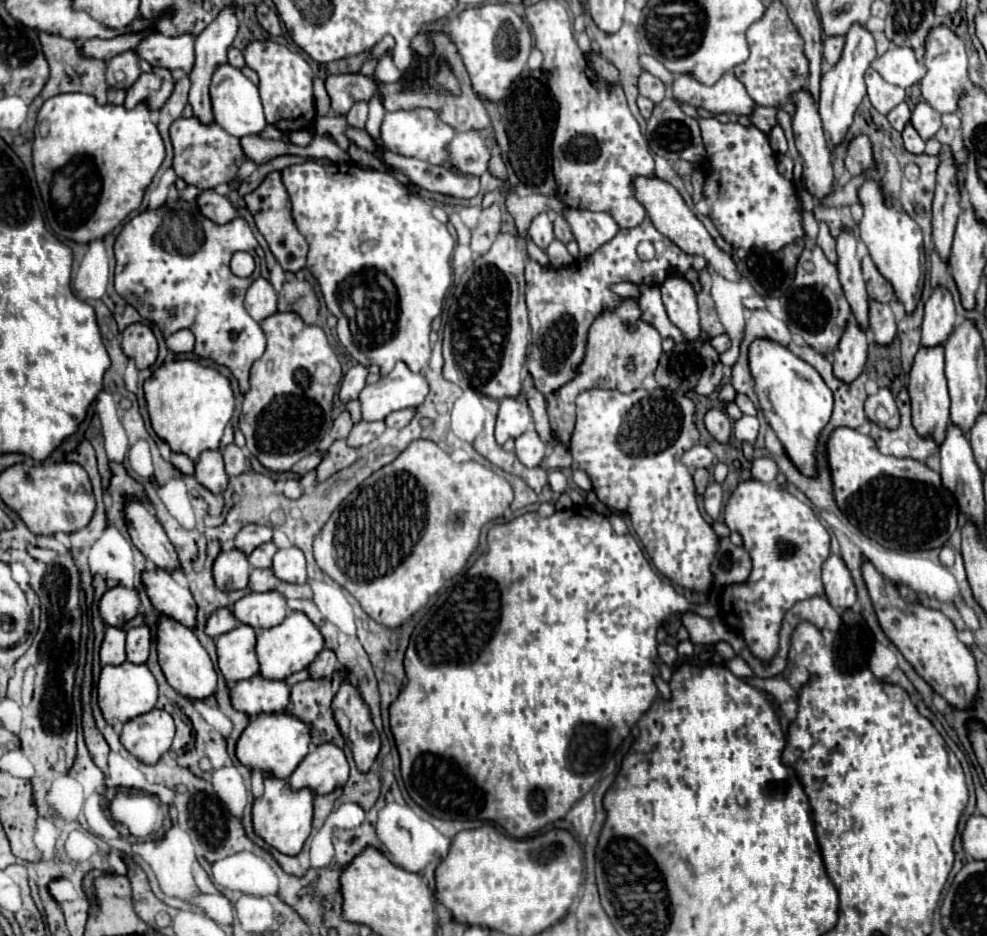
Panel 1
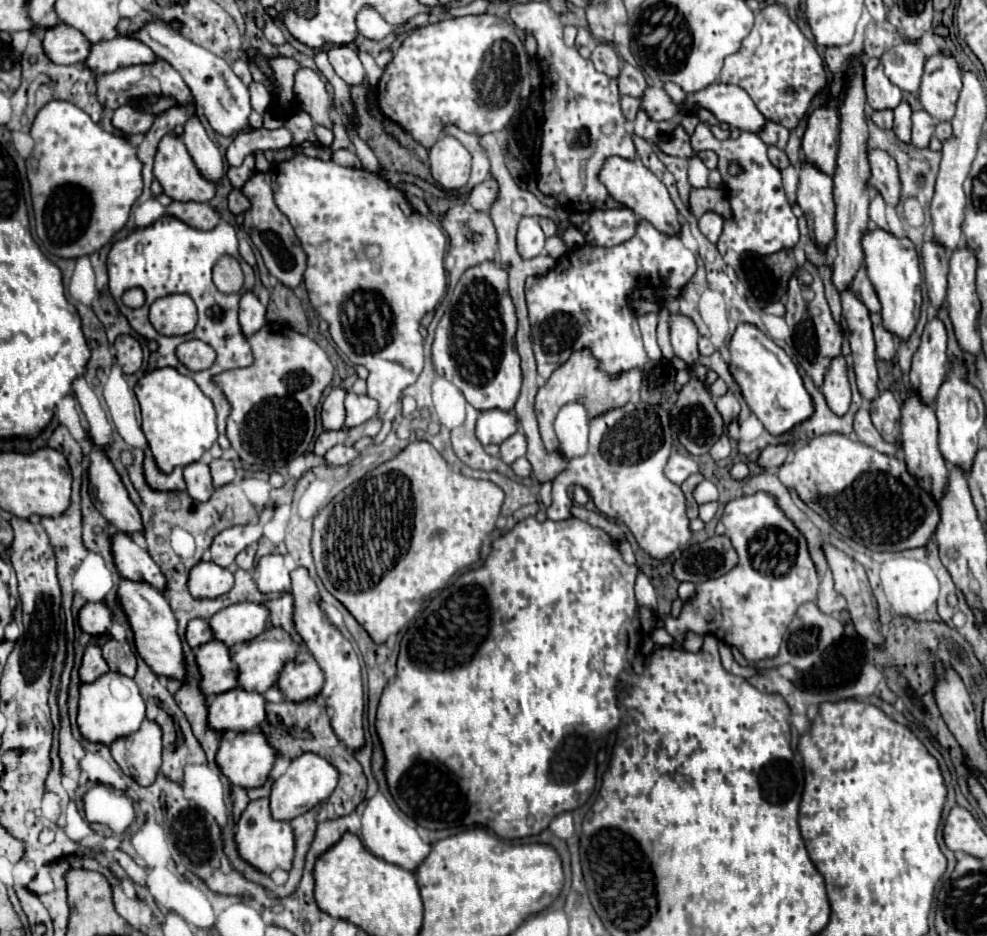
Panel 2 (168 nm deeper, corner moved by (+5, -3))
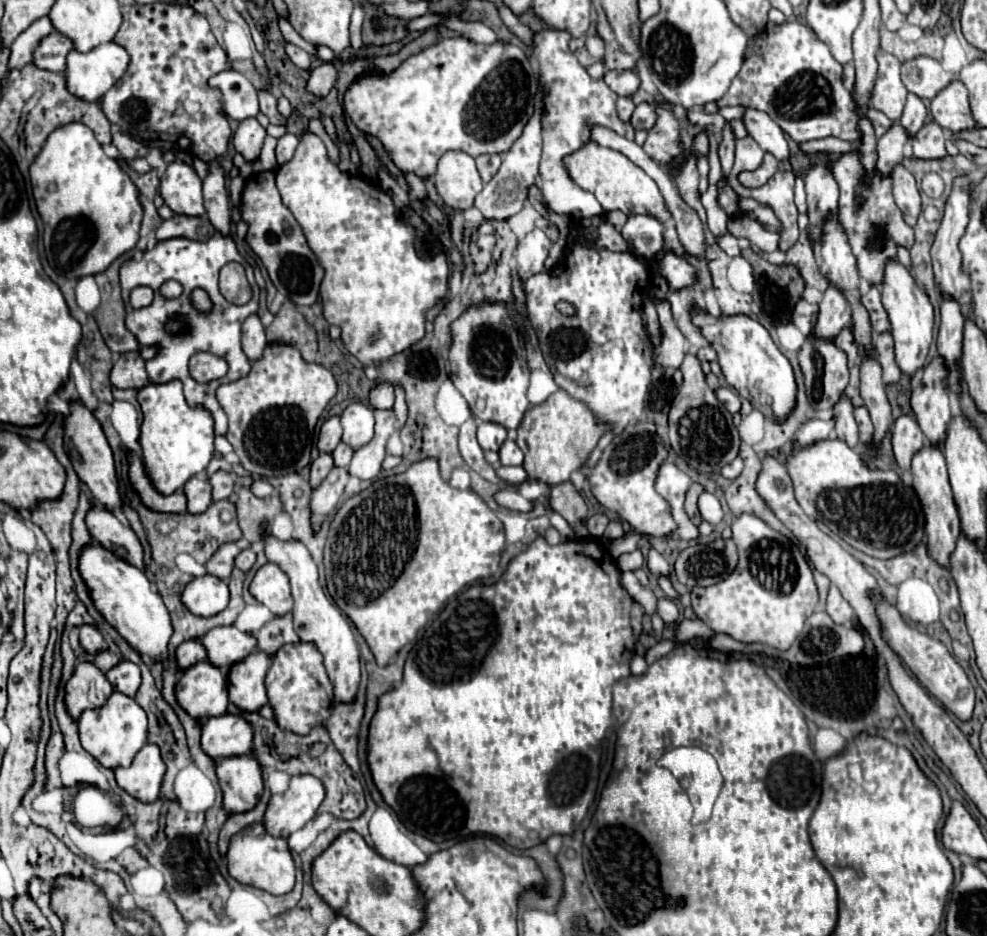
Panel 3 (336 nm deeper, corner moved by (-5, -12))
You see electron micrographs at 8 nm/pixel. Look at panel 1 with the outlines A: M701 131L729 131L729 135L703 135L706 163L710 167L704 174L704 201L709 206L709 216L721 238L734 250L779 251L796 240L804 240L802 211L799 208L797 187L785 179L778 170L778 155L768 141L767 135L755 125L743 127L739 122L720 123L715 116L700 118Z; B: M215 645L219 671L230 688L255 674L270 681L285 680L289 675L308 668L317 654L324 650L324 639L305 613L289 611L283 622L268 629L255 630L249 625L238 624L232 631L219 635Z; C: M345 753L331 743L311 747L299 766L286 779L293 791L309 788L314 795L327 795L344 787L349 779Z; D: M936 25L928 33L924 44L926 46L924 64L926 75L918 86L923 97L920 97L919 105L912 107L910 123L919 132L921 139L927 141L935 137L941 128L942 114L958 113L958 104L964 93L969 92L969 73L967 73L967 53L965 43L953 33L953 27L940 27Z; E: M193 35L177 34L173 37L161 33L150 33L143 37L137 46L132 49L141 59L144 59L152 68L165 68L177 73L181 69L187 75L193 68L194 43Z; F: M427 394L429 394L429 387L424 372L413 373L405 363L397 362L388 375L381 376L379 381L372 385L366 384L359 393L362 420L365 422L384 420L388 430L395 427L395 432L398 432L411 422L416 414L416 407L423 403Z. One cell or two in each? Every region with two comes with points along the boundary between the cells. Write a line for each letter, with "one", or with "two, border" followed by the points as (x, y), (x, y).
A: one
B: two, border (258, 630), (254, 645), (258, 673)
C: one
D: two, border (920, 100), (927, 102), (942, 113)
E: one
F: two, border (415, 408), (408, 407), (393, 410), (384, 420)

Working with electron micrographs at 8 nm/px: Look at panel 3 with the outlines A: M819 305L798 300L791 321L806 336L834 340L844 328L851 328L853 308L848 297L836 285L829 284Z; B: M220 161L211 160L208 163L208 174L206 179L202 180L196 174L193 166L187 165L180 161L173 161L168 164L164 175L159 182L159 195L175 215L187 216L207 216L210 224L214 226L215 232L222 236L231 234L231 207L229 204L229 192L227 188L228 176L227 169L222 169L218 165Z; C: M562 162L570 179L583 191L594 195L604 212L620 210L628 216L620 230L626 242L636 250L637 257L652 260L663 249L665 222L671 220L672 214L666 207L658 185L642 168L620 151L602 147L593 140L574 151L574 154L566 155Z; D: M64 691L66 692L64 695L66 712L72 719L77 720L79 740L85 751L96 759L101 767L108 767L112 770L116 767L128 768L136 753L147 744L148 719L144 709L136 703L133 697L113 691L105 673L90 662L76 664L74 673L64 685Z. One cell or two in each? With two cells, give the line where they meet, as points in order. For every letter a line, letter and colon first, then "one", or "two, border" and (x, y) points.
A: two, border (819, 305), (816, 319), (809, 330), (809, 335)
B: two, border (203, 180), (202, 203), (205, 215)
C: two, border (628, 216), (632, 213), (649, 213), (656, 215), (664, 222)
D: two, border (113, 691), (100, 706), (87, 708), (79, 716), (78, 720)

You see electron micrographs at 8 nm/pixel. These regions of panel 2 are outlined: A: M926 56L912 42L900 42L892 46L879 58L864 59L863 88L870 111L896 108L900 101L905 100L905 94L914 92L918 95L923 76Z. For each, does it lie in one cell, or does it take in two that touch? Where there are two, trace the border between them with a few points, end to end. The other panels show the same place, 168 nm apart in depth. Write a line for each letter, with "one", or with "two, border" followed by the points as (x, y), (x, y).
A: two, border (880, 59), (883, 73), (904, 94)

